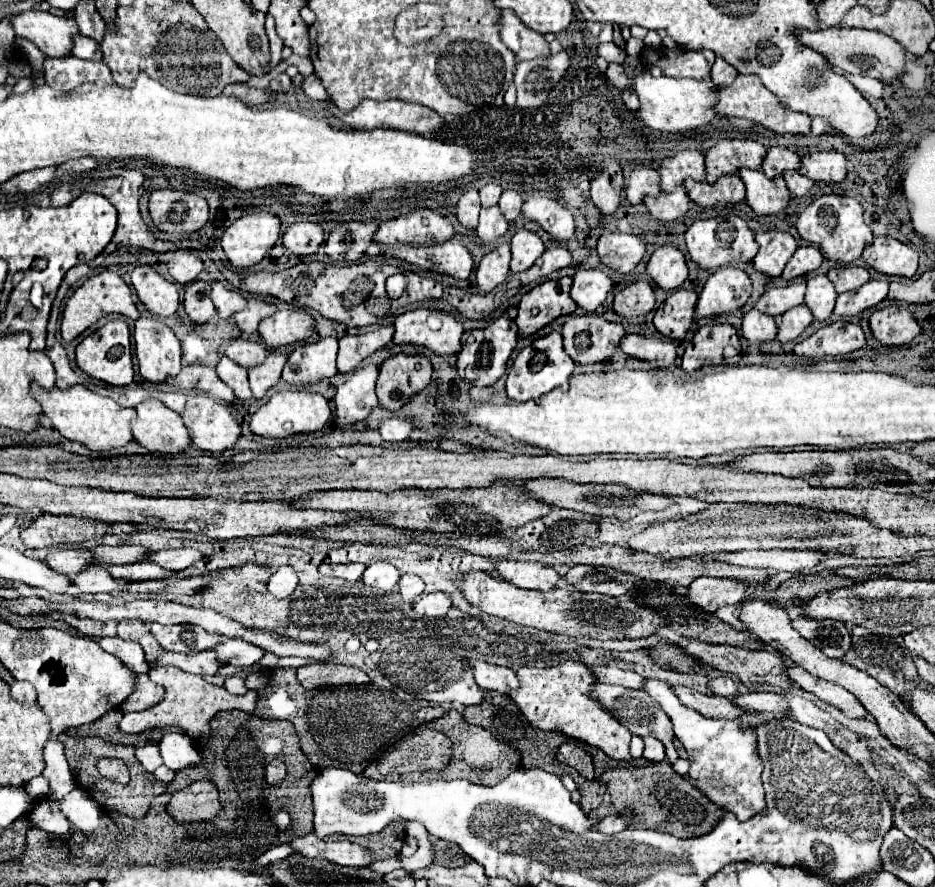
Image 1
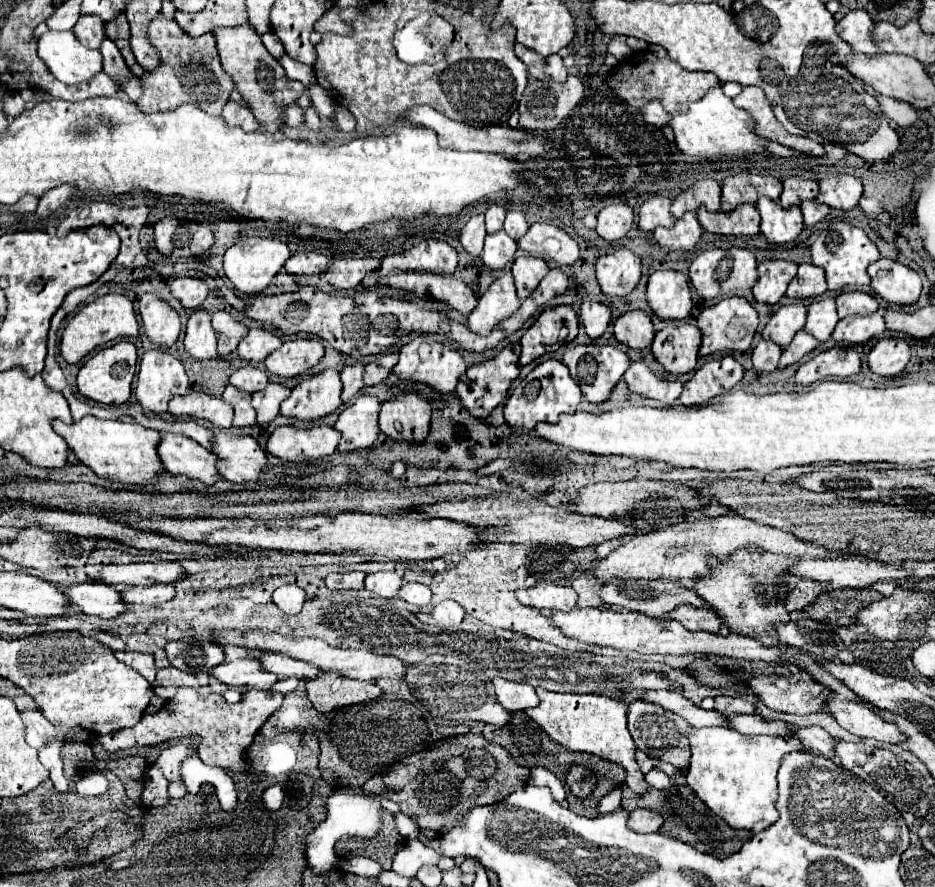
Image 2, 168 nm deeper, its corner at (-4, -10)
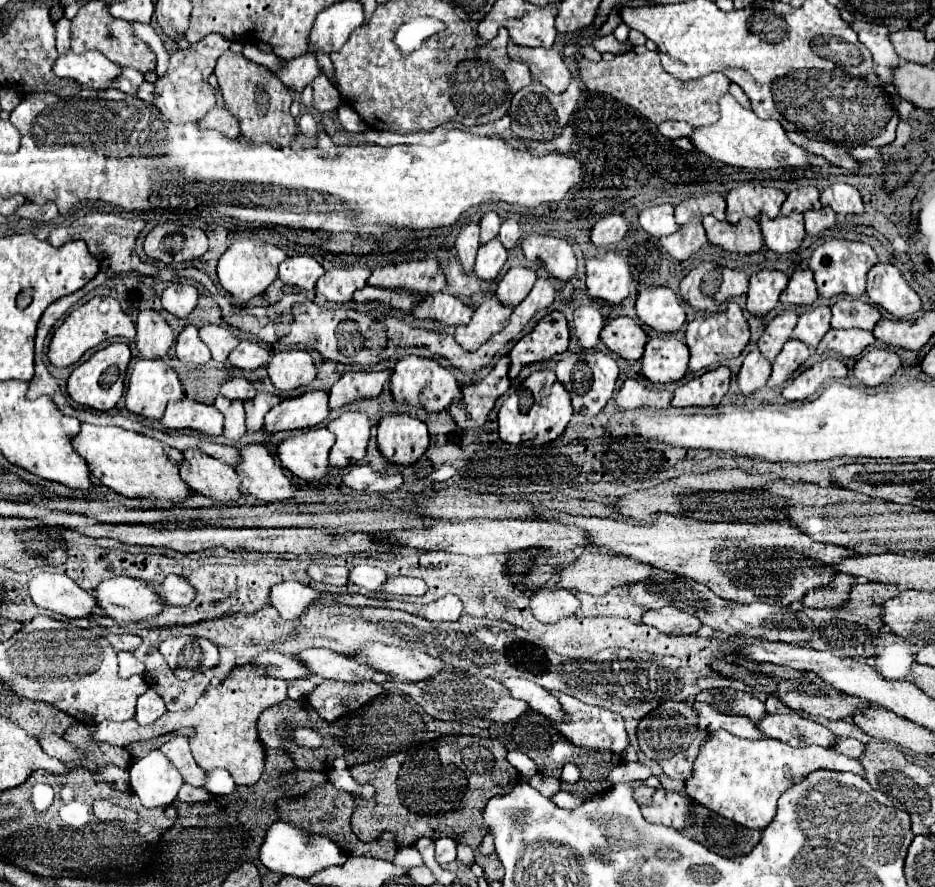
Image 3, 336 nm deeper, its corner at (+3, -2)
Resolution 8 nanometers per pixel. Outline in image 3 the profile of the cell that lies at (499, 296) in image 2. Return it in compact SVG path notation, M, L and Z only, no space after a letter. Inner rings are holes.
M492 296L490 300L486 300L472 316L472 322L468 326L458 326L454 332L454 340L466 350L466 352L474 352L478 350L484 342L488 342L488 338L496 332L500 332L506 324L508 318L512 314L510 306L500 306L500 302L496 302L496 298Z

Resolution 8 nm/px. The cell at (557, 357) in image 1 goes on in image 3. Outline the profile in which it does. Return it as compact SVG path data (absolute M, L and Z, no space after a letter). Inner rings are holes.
M538 370L534 372L516 392L512 398L508 398L500 412L498 412L498 434L502 442L508 444L524 444L524 446L542 446L548 442L554 442L558 436L564 434L570 418L572 418L572 406L570 406L570 394L556 382L556 376L552 370ZM528 390L534 396L534 402L530 408L520 406L520 394Z

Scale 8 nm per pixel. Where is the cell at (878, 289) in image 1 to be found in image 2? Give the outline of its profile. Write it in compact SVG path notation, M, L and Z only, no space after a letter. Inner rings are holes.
M877 308L871 314L865 316L847 316L839 320L833 338L839 342L849 342L849 346L865 344L867 340L879 336L885 330L885 308Z

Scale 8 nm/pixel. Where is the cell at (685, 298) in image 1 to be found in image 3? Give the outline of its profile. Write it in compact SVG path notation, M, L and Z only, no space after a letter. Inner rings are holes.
M660 334L646 344L642 376L654 384L678 382L688 372L688 346L674 334Z

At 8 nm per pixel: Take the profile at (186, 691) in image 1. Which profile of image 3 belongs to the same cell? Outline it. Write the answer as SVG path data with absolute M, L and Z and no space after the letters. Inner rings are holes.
M252 664L236 666L234 672L230 672L220 686L210 686L200 700L184 710L184 712L166 712L156 722L148 726L140 726L134 718L126 722L102 722L96 726L94 738L98 742L108 742L112 746L126 748L132 742L140 740L152 740L162 734L176 732L180 728L194 728L194 736L190 738L192 754L198 766L206 772L216 768L226 768L236 784L250 786L258 782L262 770L264 770L264 746L258 738L258 716L280 702L288 698L288 682L270 678L264 672L258 672Z

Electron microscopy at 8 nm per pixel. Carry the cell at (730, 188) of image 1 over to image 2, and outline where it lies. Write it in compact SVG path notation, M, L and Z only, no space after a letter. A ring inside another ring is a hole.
M739 204L731 212L709 212L707 208L697 208L697 218L707 232L715 234L757 234L759 232L759 212L753 204Z

